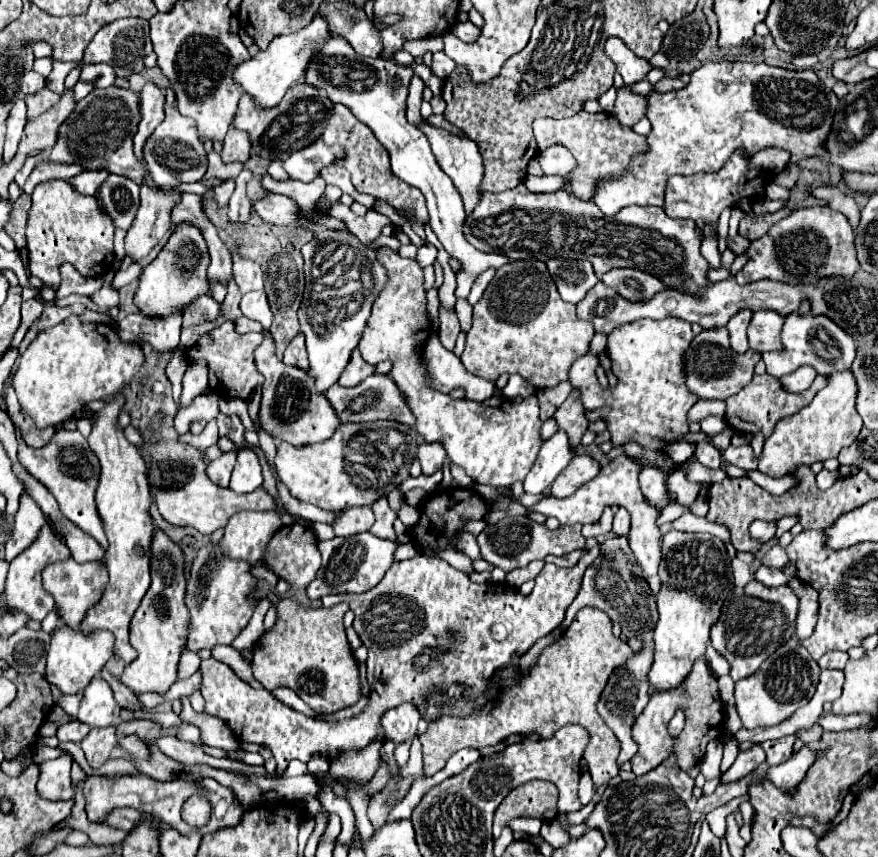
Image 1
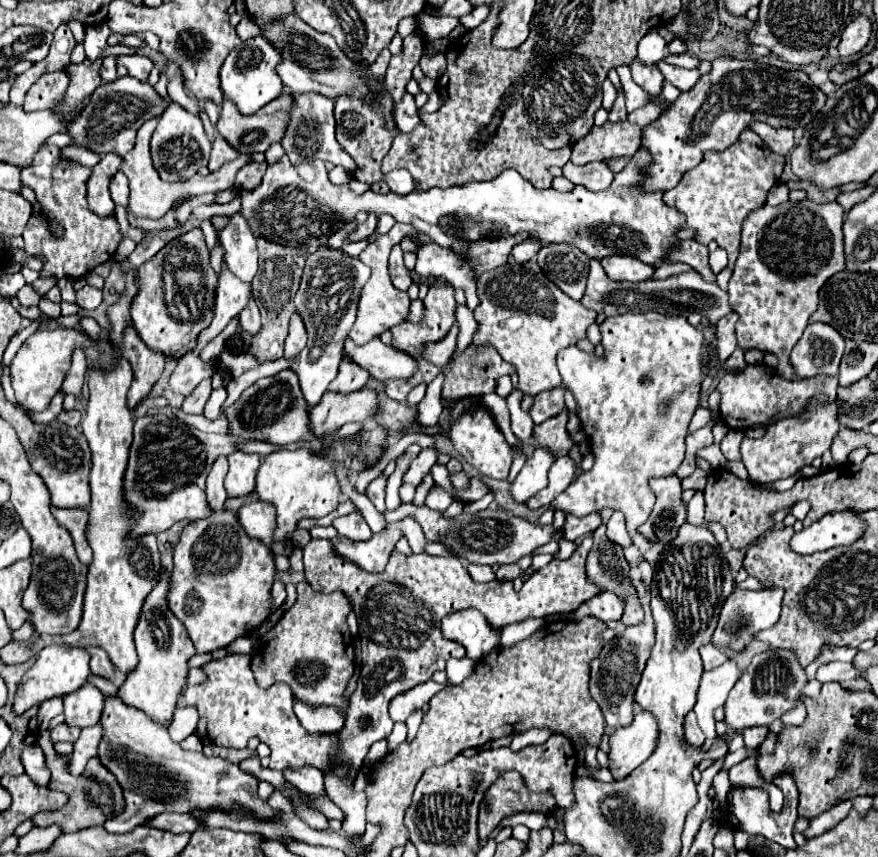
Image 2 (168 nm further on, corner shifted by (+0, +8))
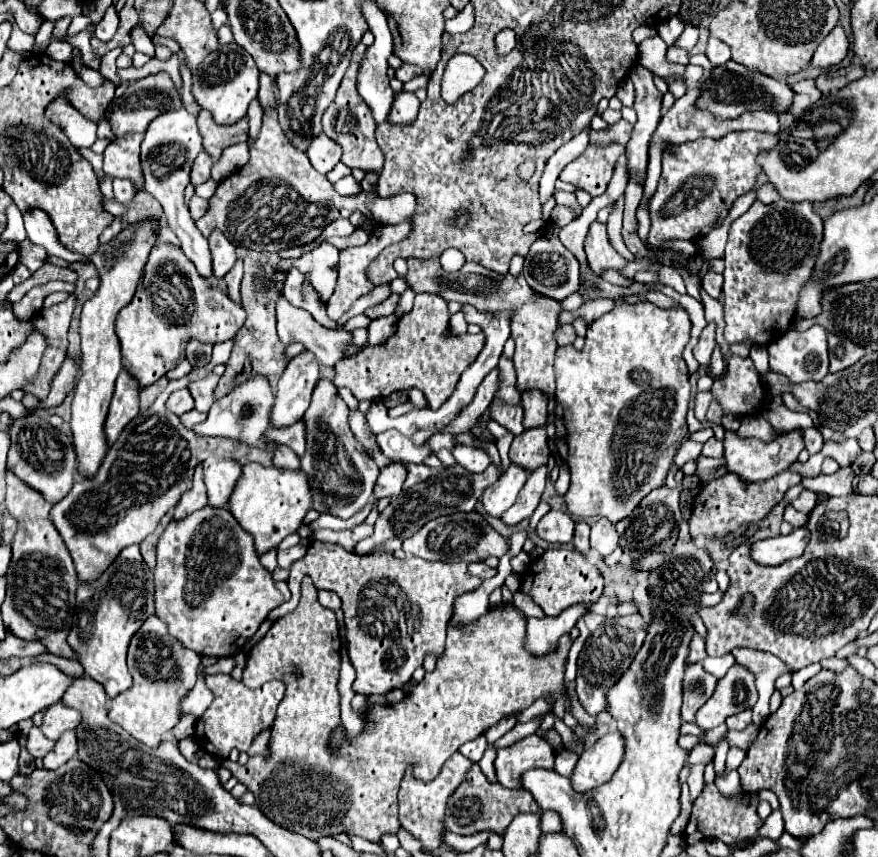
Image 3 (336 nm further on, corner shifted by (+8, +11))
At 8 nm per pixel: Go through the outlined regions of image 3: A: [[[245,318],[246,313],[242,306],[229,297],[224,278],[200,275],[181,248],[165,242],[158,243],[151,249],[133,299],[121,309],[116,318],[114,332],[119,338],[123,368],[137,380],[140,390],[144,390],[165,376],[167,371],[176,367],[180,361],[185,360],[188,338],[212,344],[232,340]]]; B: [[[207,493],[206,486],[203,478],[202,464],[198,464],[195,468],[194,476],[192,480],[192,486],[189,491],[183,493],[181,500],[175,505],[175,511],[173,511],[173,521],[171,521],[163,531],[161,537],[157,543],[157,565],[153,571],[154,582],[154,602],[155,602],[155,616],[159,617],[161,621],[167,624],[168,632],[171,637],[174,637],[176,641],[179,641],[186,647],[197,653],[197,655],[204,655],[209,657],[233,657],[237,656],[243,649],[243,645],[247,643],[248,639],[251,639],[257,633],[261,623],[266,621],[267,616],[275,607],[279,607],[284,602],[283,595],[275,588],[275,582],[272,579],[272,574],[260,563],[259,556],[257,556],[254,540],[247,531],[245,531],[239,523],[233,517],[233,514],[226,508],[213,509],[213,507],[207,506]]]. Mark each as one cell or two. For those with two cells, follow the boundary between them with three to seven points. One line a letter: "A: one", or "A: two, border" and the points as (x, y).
A: one
B: two, border (206, 506), (198, 508), (183, 519), (173, 520)

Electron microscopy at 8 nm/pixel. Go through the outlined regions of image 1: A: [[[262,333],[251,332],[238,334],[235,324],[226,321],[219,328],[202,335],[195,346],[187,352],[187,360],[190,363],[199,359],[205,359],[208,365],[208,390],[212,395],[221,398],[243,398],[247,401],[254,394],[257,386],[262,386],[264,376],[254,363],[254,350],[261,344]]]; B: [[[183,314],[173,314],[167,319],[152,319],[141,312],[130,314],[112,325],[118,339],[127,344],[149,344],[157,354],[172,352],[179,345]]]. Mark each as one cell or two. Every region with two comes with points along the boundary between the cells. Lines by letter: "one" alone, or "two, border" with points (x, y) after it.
A: one
B: one

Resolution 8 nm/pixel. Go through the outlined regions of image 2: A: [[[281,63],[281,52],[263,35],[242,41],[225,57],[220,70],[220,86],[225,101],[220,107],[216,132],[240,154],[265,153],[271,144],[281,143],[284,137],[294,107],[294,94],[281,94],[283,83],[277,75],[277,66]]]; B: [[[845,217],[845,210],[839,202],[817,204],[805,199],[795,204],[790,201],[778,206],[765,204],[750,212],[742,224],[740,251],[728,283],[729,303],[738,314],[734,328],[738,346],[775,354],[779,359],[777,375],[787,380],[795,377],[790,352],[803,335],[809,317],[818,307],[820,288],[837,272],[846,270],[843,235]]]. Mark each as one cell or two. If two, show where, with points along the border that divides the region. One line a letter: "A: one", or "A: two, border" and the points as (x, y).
A: two, border (280, 95), (265, 103), (252, 114), (241, 112), (230, 99), (225, 99)
B: one

